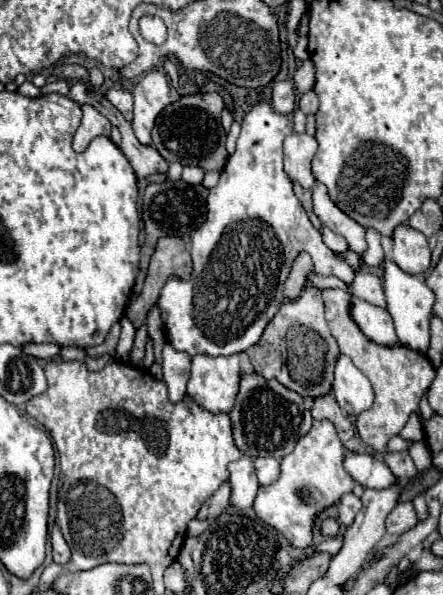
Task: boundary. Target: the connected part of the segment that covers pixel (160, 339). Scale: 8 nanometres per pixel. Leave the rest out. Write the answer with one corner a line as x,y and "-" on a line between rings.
151,308
149,316
147,316
147,326
149,326
149,336
153,342
155,362
161,362
161,348
167,342
165,340
165,332
163,332
163,322
159,316
159,308

